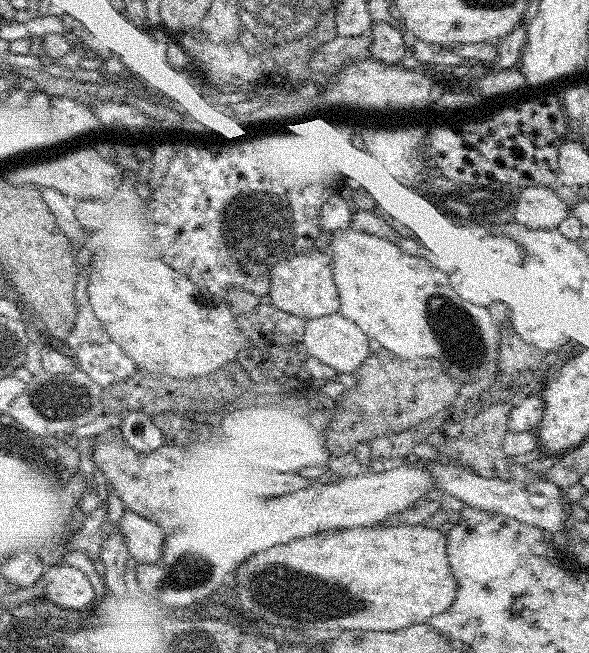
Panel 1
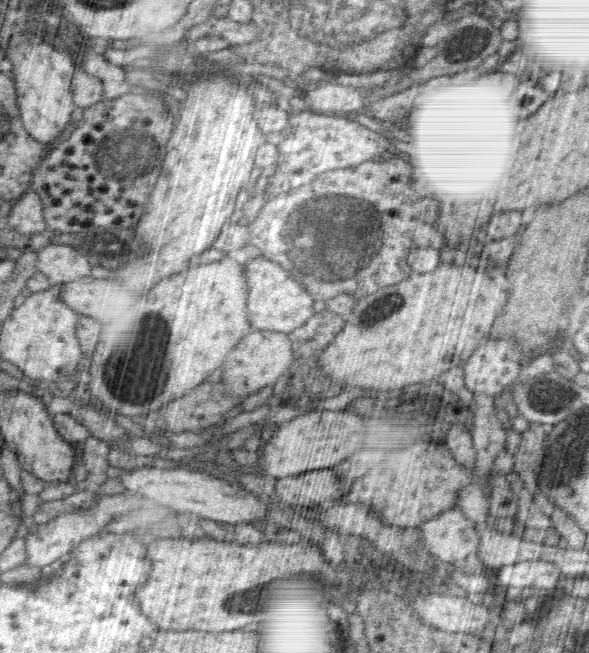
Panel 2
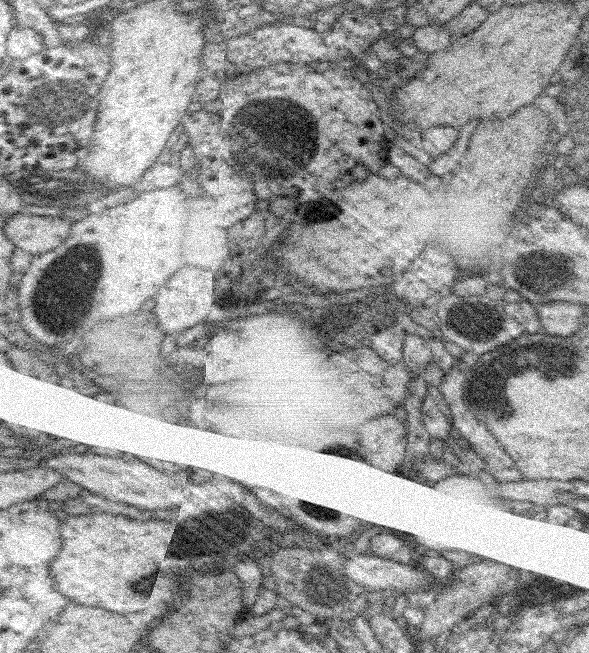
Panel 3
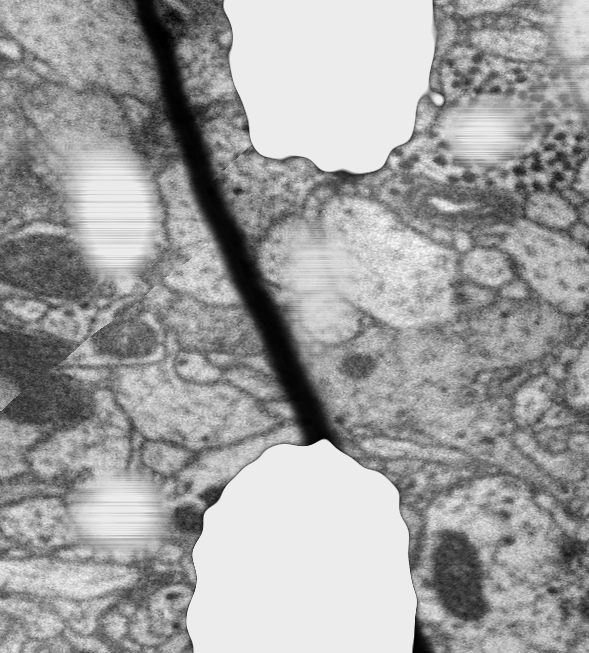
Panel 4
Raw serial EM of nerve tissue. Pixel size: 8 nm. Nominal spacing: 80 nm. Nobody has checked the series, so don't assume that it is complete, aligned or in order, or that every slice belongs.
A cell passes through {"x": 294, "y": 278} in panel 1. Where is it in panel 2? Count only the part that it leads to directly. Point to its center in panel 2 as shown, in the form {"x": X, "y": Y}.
{"x": 277, "y": 303}

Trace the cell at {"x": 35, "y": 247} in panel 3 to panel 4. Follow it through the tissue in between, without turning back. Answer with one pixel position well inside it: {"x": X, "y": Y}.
{"x": 486, "y": 267}

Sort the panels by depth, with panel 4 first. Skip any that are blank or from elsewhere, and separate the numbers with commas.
4, 1, 3, 2

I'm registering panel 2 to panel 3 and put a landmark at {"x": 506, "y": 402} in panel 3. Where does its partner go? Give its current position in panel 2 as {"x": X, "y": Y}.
{"x": 585, "y": 473}

